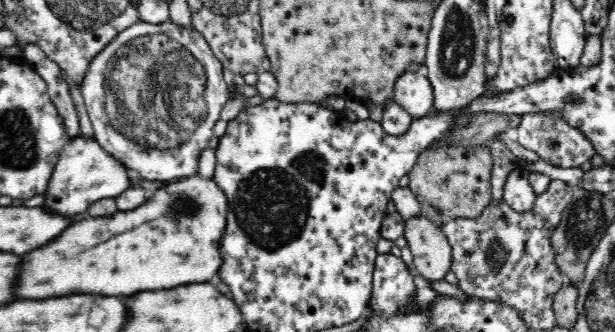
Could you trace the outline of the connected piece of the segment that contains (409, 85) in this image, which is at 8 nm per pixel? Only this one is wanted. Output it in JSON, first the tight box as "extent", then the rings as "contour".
{"extent":[394,70,434,119],"contour":[[[424,70],[406,71],[394,86],[395,100],[413,119],[430,113],[434,102],[433,88]]]}

